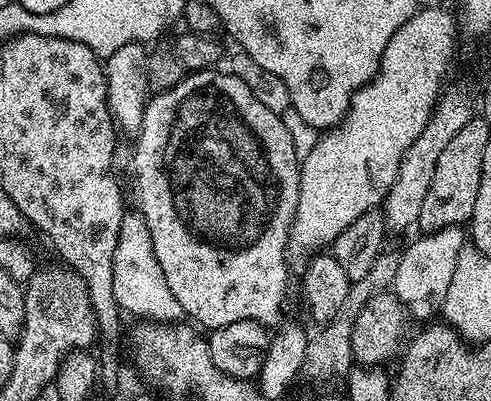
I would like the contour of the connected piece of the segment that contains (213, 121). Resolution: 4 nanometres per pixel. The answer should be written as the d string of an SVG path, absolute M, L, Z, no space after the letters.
M208 70L184 75L177 86L164 92L156 92L148 99L145 110L145 122L141 122L141 130L135 144L135 188L139 191L138 215L143 217L149 226L149 238L153 238L153 254L157 254L157 263L165 273L165 282L169 282L169 290L177 302L181 302L184 313L196 325L204 324L207 330L224 328L233 322L256 320L264 326L278 325L279 311L283 308L283 299L287 296L287 260L289 261L289 236L284 229L290 225L297 210L297 194L299 193L299 166L301 159L295 153L290 132L285 128L280 113L268 110L257 98L253 98L253 90L241 82L230 71Z

